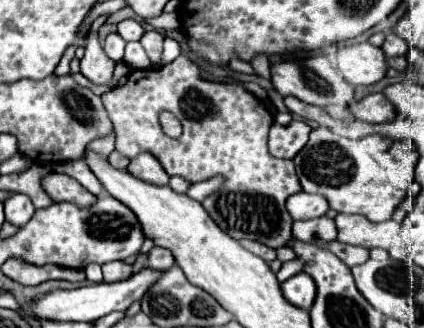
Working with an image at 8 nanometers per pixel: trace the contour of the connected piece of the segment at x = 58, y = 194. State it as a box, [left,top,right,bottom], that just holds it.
[41,173,97,207]

